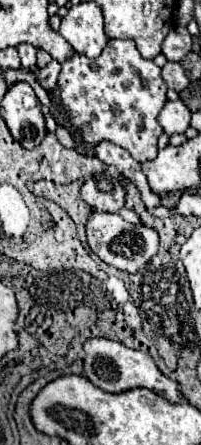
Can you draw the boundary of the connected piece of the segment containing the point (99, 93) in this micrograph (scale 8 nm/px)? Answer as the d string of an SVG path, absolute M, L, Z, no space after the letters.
M109 39L97 59L75 53L61 65L61 103L71 111L73 125L91 145L107 139L131 153L139 163L157 157L157 137L163 133L157 115L165 105L165 81L153 61L145 61L133 41Z

